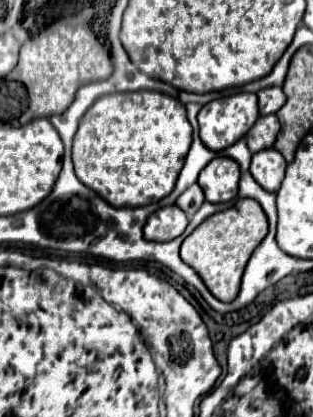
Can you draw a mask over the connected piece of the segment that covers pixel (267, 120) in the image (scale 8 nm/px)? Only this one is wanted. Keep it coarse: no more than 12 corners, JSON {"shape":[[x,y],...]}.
{"shape":[[275,114],[259,116],[245,134],[249,150],[271,148],[281,126]]}

